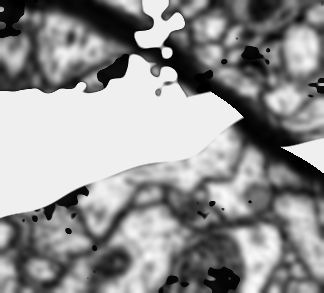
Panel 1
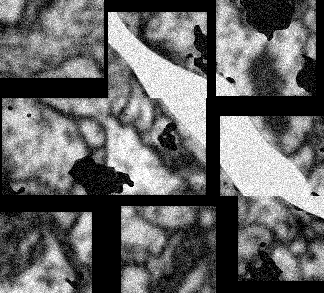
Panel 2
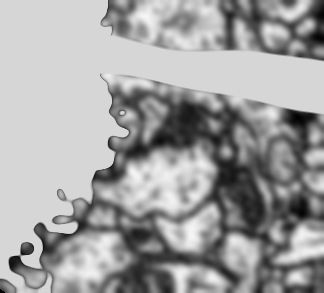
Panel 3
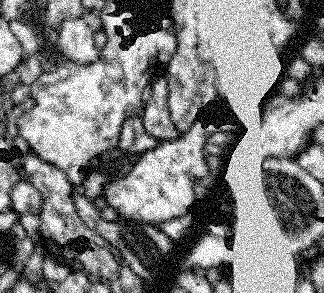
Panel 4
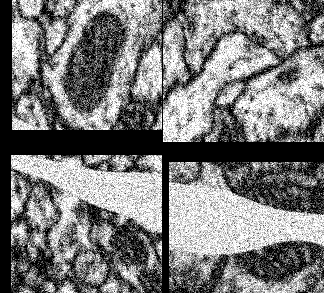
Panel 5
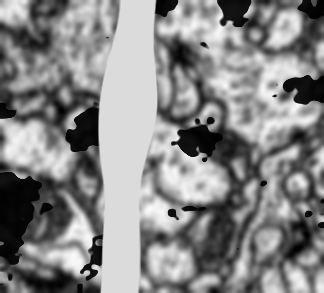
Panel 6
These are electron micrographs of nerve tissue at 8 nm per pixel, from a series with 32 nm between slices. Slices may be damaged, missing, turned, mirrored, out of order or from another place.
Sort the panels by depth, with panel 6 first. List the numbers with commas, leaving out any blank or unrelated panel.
6, 4, 3, 2, 5, 1

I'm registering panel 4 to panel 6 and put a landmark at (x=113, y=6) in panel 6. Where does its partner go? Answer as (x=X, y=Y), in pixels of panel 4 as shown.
(x=184, y=22)

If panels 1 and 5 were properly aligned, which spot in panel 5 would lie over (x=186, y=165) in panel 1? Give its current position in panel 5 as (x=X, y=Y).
(x=184, y=125)

